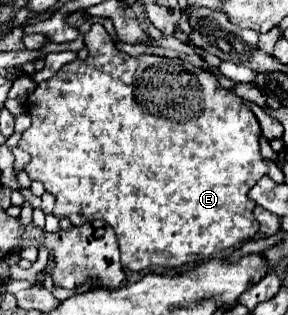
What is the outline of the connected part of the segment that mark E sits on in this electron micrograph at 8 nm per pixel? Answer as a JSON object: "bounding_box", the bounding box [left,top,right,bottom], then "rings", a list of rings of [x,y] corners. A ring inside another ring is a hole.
{"bounding_box":[18,22,268,272],"rings":[[[94,22],[90,32],[86,34],[86,48],[90,50],[88,60],[74,60],[74,62],[62,66],[50,80],[40,82],[36,86],[36,90],[28,96],[28,112],[32,116],[32,126],[22,134],[22,140],[18,144],[24,152],[28,152],[32,156],[32,160],[24,168],[24,172],[30,176],[30,180],[40,180],[44,184],[46,192],[50,192],[56,198],[56,206],[54,206],[52,214],[56,218],[68,218],[72,222],[72,226],[80,226],[80,224],[86,224],[88,220],[96,220],[96,218],[106,220],[118,236],[122,268],[130,270],[130,272],[140,272],[148,266],[166,266],[166,268],[188,266],[188,264],[194,264],[194,262],[200,262],[206,258],[222,256],[222,254],[230,252],[234,246],[254,238],[254,234],[258,232],[258,220],[252,214],[256,204],[248,198],[248,192],[262,176],[268,174],[268,166],[260,154],[260,136],[262,136],[260,124],[258,124],[254,112],[248,106],[244,106],[242,98],[236,96],[232,90],[224,90],[210,72],[194,74],[192,70],[202,70],[202,68],[194,68],[194,64],[188,60],[150,56],[150,54],[132,58],[132,56],[116,50],[116,46],[112,44],[108,32],[104,30],[104,26],[100,22]],[[206,86],[216,88],[216,94],[212,98],[202,96],[202,88],[206,88]]]}

